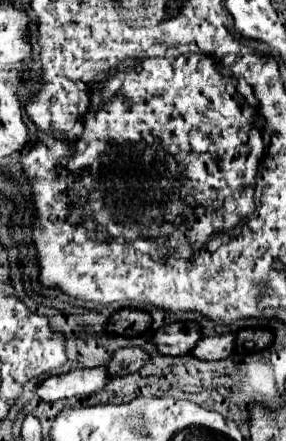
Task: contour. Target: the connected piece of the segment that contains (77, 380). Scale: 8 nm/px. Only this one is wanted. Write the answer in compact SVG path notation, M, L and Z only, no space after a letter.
M83 368L83 370L71 370L61 376L49 376L37 386L37 396L43 402L55 402L59 398L71 398L71 396L89 396L105 382L109 376L105 374L105 368Z

